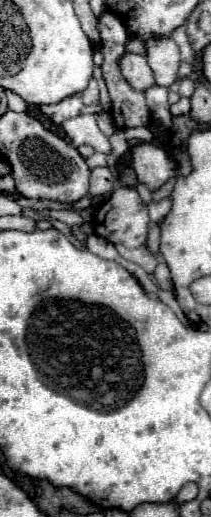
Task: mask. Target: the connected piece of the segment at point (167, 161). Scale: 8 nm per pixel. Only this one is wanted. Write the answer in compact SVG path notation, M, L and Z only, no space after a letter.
M139 141L131 145L131 157L139 181L145 183L151 191L161 187L169 177L175 175L175 161L165 149L157 145Z

